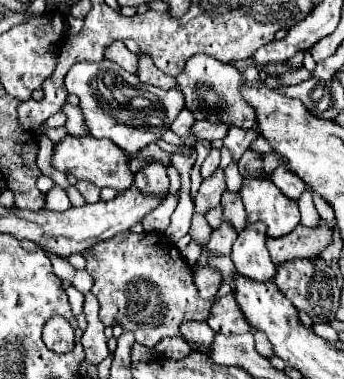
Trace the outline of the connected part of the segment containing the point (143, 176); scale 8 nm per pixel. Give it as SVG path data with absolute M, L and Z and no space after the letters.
M157 160L145 164L137 174L135 174L135 188L147 194L165 194L169 188L169 178L165 172L165 166Z

